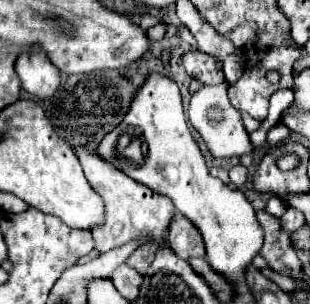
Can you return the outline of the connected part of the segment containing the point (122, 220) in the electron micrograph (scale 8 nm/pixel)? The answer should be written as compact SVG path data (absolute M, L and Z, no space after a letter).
M83 145L73 147L73 151L83 165L87 181L105 201L105 225L93 229L95 249L99 253L105 253L107 249L119 247L131 239L145 239L145 237L151 237L155 243L163 243L169 223L175 215L175 207L173 207L171 199L151 191L149 187L145 187L141 183L135 183L131 177L127 177L115 165L111 165L109 161L103 161L95 151L85 149Z

